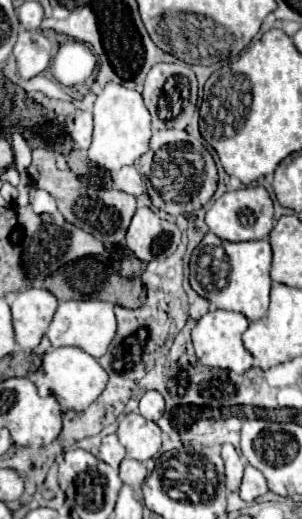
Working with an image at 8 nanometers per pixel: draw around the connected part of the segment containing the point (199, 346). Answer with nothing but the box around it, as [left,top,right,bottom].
[192,308,252,374]

